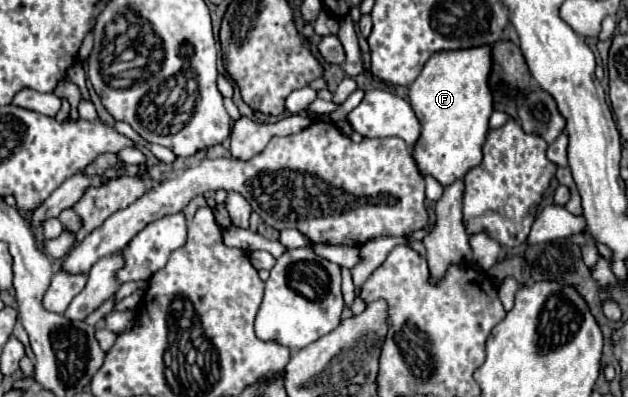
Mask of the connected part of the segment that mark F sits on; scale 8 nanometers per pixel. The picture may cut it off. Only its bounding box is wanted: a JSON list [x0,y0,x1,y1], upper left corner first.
[410,46,492,188]

